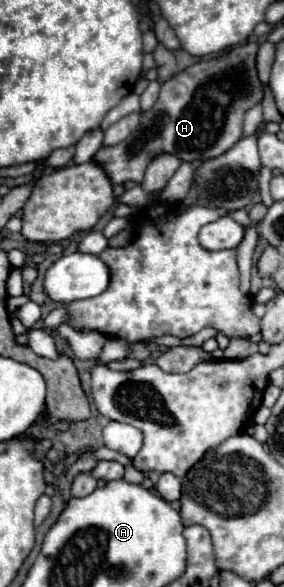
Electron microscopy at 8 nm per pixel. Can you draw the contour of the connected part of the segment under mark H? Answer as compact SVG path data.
M248 41L220 57L198 61L168 79L154 107L142 113L138 129L118 145L102 147L94 155L94 159L104 165L112 183L140 183L148 163L162 153L176 155L182 161L206 161L228 151L244 133L244 113L264 97L256 71L256 55L258 43Z

